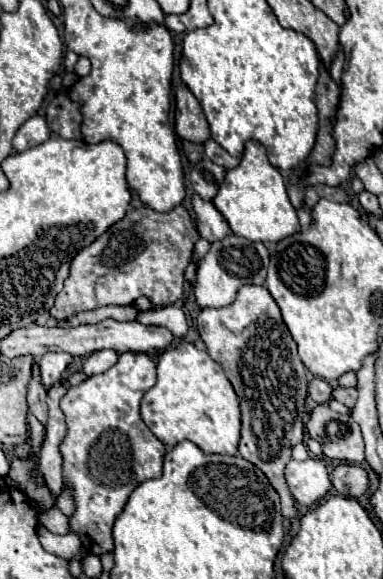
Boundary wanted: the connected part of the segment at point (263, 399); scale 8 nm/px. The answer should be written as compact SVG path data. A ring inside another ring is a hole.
M243 285L231 305L203 309L197 319L197 329L207 345L207 353L213 361L223 365L223 371L241 401L241 457L267 475L281 497L283 517L289 521L295 519L297 507L283 471L291 461L291 447L303 441L307 377L297 355L297 343L291 339L291 333L283 323L279 305L271 299L267 287Z

